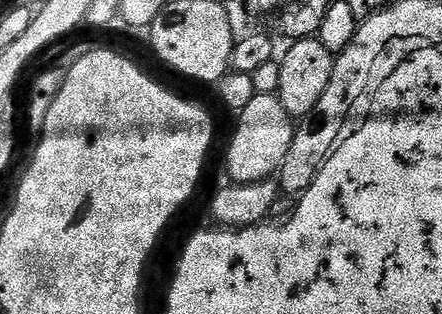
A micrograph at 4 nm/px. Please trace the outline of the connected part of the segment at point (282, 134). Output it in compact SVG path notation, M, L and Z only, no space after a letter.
M255 93L254 98L246 104L237 114L238 126L230 137L230 146L226 149L226 169L230 172L229 180L239 185L247 185L253 181L260 181L277 174L282 166L284 154L288 152L288 146L292 143L295 122L284 111L280 99L273 93Z

